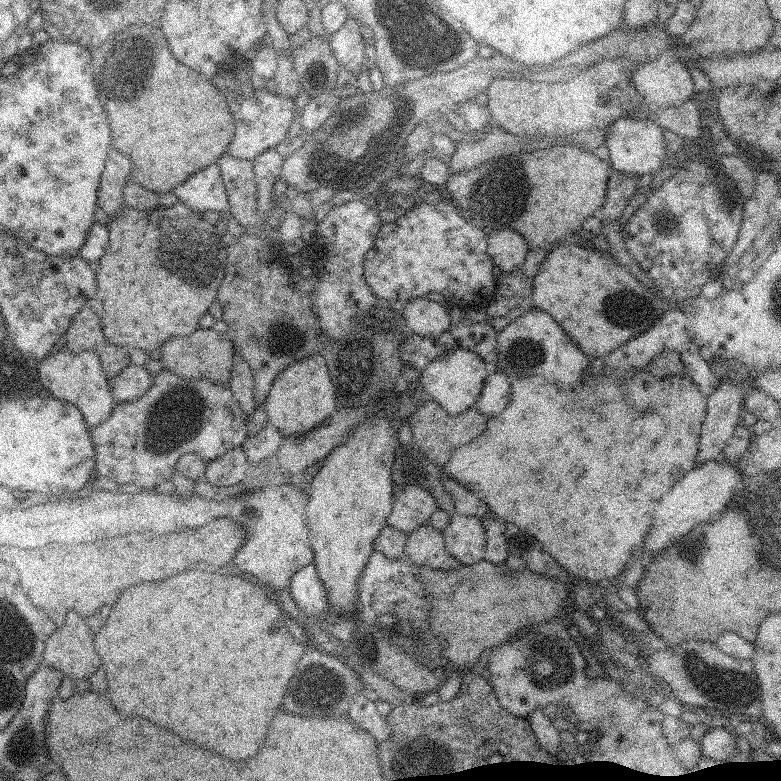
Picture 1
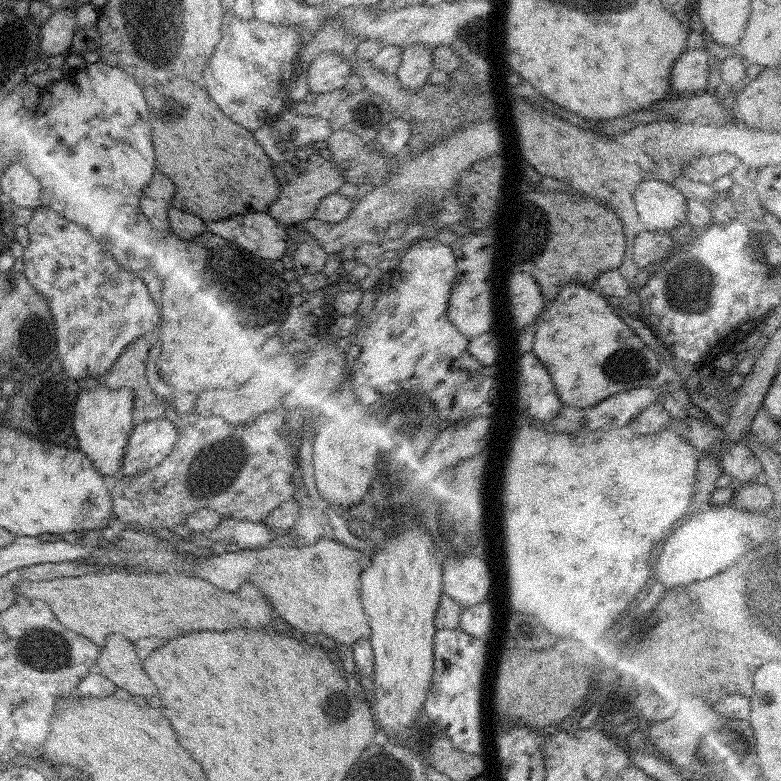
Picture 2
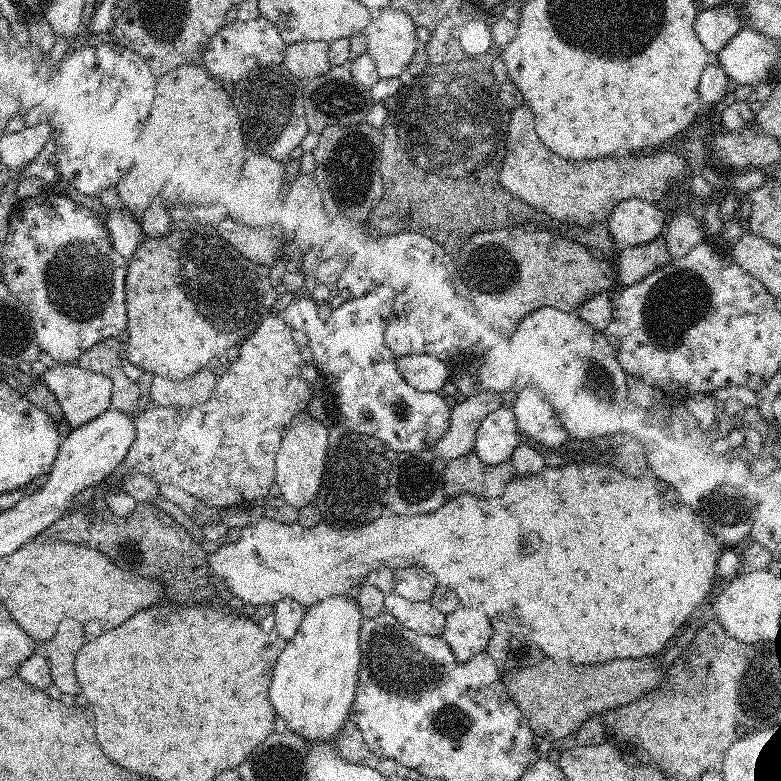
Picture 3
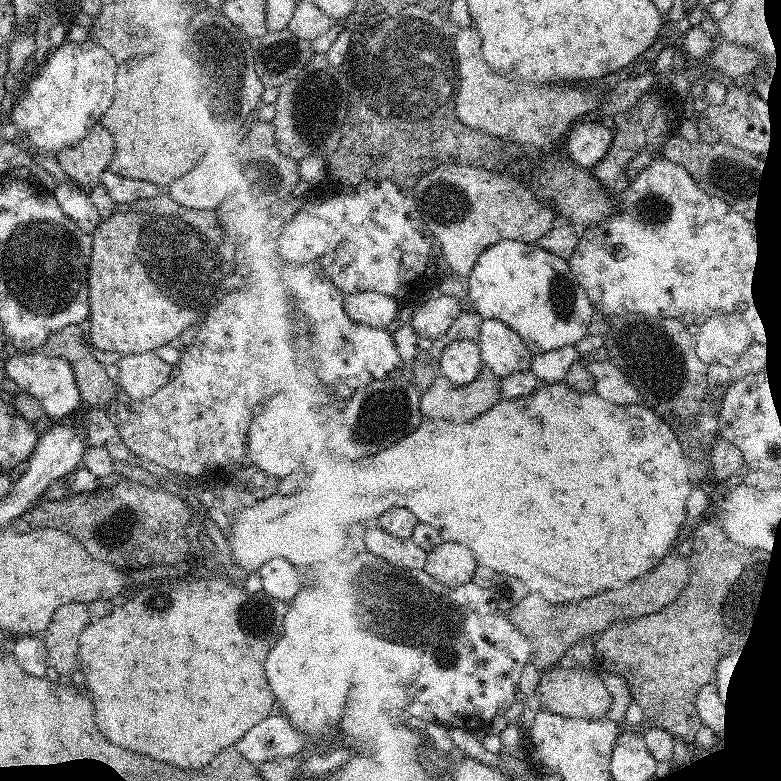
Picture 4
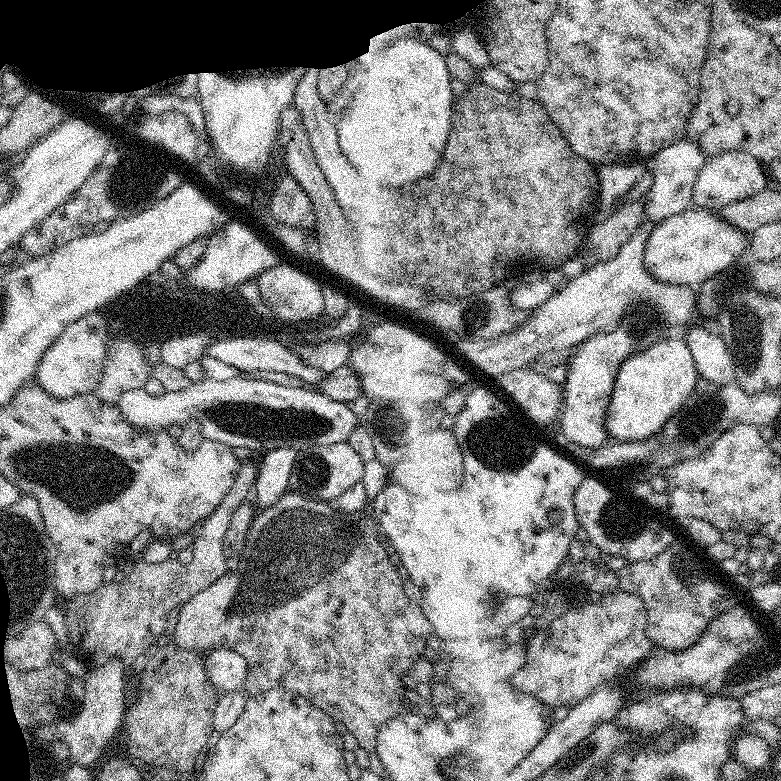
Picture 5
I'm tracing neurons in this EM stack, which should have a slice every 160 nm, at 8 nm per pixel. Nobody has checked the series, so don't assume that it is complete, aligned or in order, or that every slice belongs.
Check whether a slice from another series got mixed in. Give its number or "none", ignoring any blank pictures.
5

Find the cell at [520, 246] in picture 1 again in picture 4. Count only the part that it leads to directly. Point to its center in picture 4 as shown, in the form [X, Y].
[432, 320]

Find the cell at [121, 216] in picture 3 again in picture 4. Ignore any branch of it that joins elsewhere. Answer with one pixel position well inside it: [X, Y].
[75, 202]

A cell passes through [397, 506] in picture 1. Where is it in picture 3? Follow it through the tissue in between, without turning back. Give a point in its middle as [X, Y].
[414, 584]

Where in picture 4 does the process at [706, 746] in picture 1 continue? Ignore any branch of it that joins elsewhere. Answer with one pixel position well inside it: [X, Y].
[632, 764]

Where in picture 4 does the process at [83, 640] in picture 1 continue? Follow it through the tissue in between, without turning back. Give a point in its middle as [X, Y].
[69, 622]

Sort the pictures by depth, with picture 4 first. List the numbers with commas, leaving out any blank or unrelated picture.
4, 3, 2, 1

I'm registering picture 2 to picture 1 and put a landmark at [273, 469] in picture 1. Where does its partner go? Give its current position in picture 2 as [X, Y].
[315, 531]

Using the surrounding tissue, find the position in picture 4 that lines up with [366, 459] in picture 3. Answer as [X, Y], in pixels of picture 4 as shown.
[326, 403]

